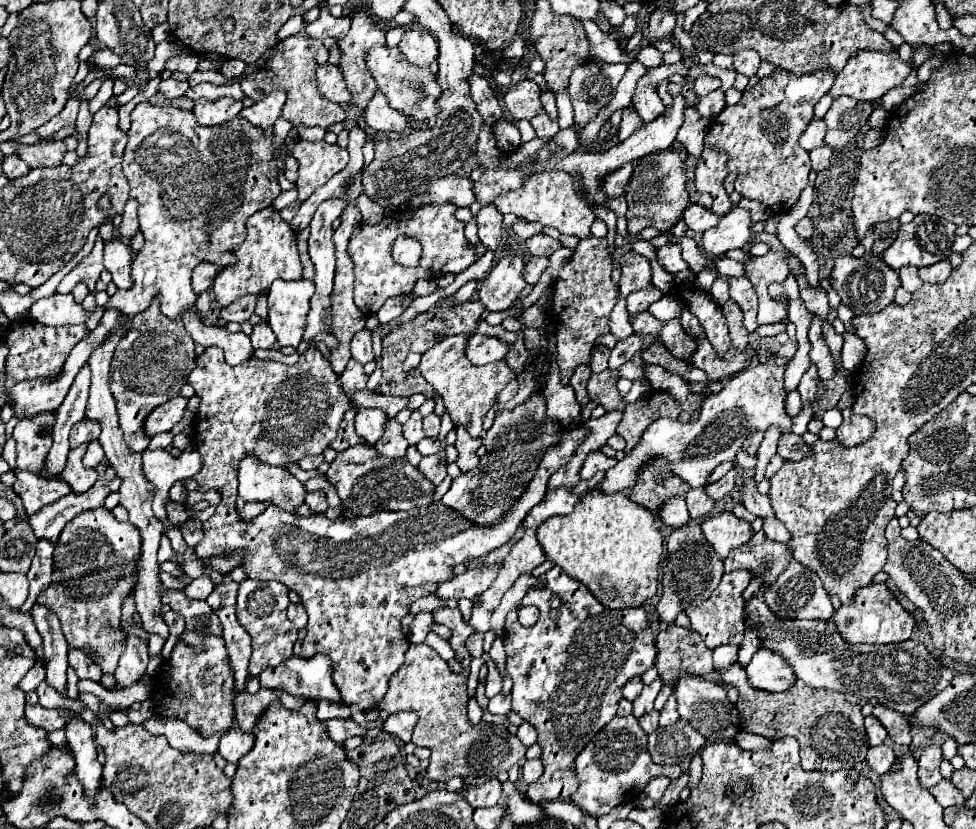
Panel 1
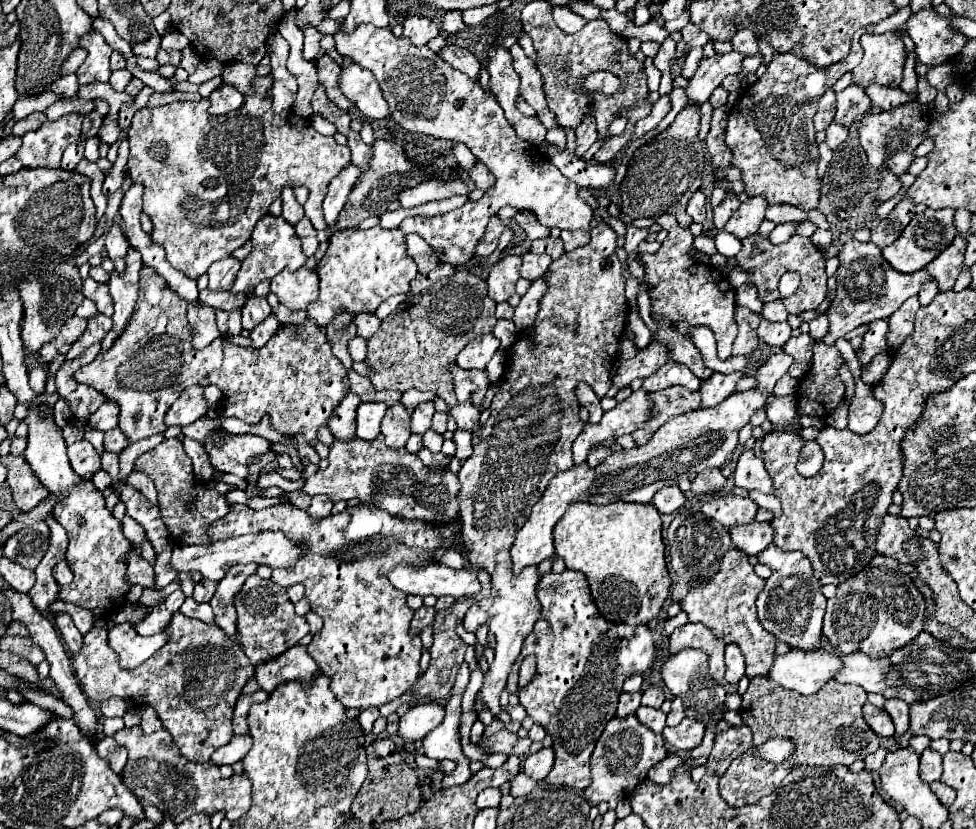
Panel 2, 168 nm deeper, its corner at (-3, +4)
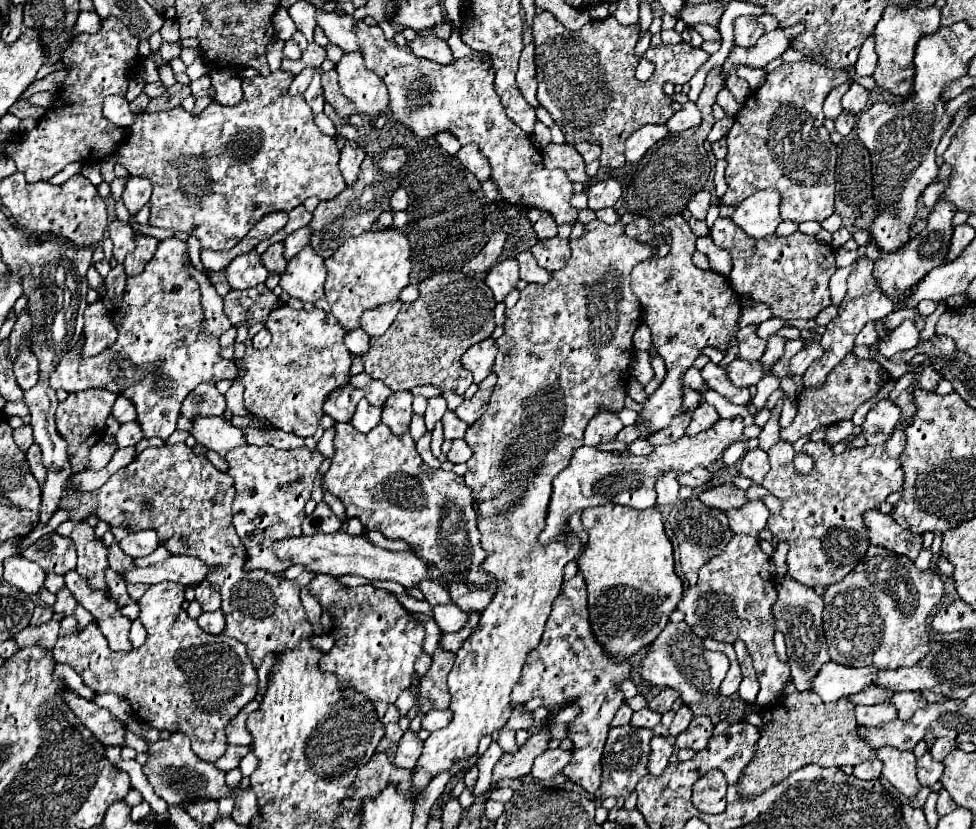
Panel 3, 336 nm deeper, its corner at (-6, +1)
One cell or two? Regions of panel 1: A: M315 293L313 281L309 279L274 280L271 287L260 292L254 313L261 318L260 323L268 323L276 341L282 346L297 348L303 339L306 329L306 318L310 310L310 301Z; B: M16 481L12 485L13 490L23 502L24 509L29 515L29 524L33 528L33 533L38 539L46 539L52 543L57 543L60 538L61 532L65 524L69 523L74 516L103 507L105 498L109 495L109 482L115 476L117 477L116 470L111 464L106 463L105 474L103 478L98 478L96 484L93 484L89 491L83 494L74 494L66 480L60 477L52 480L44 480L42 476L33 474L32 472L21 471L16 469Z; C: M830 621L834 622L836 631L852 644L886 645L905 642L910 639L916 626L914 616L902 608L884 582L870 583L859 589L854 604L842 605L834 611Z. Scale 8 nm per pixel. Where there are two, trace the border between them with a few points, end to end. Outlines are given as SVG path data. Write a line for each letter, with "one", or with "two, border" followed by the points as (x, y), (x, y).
A: two, border (268, 290), (267, 306), (267, 322)
B: two, border (71, 490), (53, 503), (41, 507), (29, 516)
C: one

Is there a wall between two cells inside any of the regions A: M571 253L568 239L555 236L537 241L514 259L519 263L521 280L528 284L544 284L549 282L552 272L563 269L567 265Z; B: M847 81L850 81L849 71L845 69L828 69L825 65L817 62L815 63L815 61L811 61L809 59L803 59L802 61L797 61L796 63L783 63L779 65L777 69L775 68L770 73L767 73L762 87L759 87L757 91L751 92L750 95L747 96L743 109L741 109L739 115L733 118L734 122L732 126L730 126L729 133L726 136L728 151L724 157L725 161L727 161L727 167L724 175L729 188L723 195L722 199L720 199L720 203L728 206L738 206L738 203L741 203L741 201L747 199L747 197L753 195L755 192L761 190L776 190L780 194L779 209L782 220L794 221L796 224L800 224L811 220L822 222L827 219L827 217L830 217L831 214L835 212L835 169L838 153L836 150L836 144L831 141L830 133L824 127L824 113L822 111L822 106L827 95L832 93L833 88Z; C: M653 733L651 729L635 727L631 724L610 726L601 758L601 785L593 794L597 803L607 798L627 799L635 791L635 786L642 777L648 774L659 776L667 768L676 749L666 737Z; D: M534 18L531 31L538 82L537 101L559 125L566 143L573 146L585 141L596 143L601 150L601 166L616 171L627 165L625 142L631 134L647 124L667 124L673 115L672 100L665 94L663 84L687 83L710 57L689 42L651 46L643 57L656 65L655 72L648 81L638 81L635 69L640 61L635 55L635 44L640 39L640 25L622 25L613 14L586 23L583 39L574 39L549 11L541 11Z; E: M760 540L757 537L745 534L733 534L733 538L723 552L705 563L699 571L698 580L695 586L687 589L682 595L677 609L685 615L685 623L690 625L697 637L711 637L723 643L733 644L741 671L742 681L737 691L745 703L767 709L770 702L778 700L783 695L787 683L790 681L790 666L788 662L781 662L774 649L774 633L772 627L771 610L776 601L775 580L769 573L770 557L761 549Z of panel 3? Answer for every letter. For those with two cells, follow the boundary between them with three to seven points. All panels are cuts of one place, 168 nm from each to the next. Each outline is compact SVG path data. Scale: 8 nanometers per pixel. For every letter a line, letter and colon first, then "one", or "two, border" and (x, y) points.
A: two, border (529, 248), (536, 262), (551, 272)
B: one
C: two, border (654, 735), (649, 743), (650, 754), (647, 765), (649, 773)
D: one
E: two, border (733, 644), (740, 640), (750, 656), (759, 685), (754, 702)

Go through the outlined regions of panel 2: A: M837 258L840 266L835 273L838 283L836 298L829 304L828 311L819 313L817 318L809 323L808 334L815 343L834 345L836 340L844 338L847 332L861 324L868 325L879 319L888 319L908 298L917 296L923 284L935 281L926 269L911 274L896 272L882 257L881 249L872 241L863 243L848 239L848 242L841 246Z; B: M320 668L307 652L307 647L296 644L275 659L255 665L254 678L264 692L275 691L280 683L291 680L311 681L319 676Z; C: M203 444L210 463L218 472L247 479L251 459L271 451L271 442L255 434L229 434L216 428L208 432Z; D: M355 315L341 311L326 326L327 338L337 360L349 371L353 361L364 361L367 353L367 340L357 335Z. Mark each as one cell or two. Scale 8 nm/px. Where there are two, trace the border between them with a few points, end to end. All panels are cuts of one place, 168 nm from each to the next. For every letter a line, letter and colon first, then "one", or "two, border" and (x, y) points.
A: two, border (828, 311), (826, 313), (829, 321), (827, 330), (824, 335), (815, 340)
B: one
C: one
D: two, border (357, 335), (347, 343), (347, 350), (352, 361)

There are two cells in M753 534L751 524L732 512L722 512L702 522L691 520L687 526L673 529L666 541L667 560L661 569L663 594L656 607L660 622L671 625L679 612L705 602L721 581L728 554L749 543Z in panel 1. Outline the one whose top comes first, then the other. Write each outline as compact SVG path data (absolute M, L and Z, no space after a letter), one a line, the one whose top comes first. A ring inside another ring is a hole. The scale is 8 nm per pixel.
M722 512L700 522L705 541L721 561L732 550L749 543L753 534L751 524L739 519L732 512Z
M691 520L687 526L673 529L668 537L669 539L666 541L667 560L661 569L663 594L659 598L656 613L660 622L671 625L675 622L679 612L701 605L713 594L723 576L724 561L716 556L705 541L698 521Z

